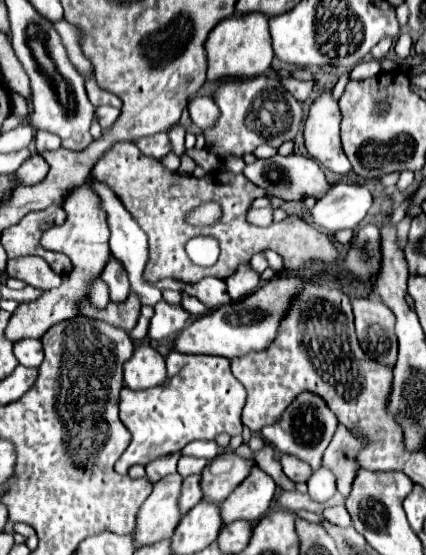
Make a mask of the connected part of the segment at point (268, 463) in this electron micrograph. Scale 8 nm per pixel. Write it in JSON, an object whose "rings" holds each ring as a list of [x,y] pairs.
{"rings":[[[270,444],[262,446],[260,450],[256,450],[256,452],[254,452],[254,460],[256,460],[256,464],[258,464],[266,474],[270,474],[270,476],[276,480],[276,484],[278,484],[282,490],[294,490],[294,482],[284,476],[282,468],[280,468],[280,462],[276,460],[274,448],[272,448]]]}

